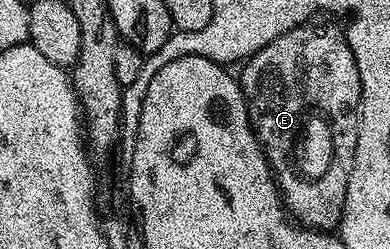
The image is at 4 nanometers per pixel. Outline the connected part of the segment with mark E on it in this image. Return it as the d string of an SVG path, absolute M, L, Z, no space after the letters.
M326 20L323 26L303 24L284 32L272 44L260 48L241 67L240 85L246 98L250 125L266 151L278 192L295 223L311 230L330 232L341 223L348 176L358 139L358 106L362 102L360 74L343 27Z

